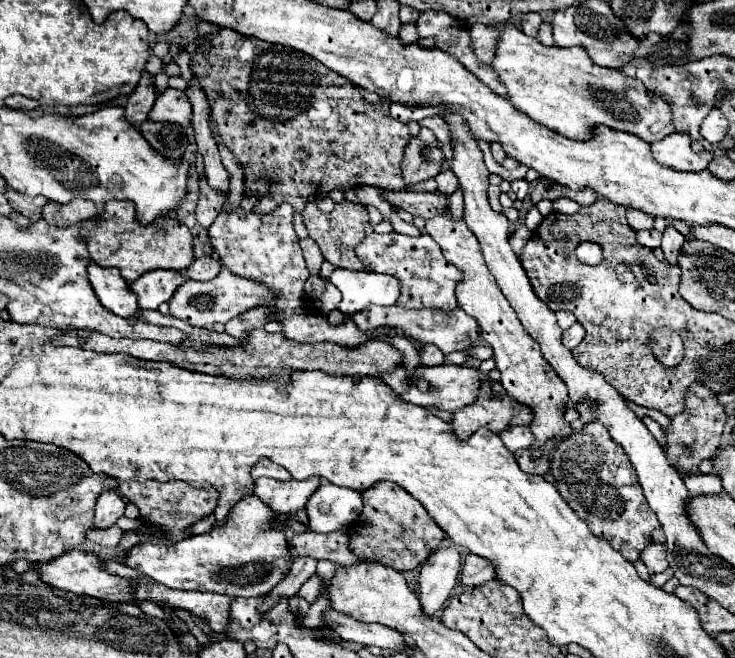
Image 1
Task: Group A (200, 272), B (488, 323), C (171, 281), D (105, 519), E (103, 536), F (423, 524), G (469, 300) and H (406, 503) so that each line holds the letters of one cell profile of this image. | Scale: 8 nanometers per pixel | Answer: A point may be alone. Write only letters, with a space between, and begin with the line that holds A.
A
B G
C
D
E
F H

